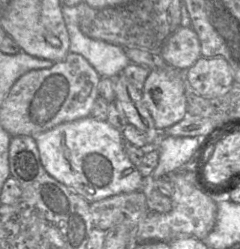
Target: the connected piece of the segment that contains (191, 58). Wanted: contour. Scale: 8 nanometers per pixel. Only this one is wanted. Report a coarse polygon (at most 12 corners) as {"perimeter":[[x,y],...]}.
{"perimeter":[[182,25],[158,52],[187,70],[202,56],[196,31]]}

